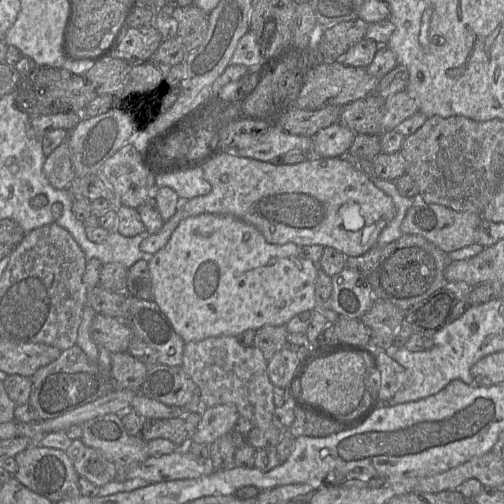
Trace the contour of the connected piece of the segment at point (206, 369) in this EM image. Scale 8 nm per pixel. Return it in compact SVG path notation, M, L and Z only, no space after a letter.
M219 336L185 343L181 367L198 386L202 409L233 405L253 427L271 427L276 408L273 400L275 386L270 381L267 362L256 347L242 346L235 336Z

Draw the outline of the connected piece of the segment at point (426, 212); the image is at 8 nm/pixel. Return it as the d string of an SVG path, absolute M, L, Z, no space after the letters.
M415 200L402 221L401 230L403 234L420 235L450 253L475 243L474 235L481 218L481 214L474 212L457 212L439 204Z

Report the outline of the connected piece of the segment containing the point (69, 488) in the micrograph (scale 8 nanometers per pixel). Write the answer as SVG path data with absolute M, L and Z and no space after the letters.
M34 444L15 456L18 470L13 476L28 489L53 503L81 496L79 489L80 476L75 470L73 461L65 451L42 447Z

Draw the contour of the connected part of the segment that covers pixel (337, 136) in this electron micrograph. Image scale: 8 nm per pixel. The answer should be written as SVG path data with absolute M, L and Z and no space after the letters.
M340 122L333 123L313 136L313 155L323 158L346 157L355 136L356 133Z

